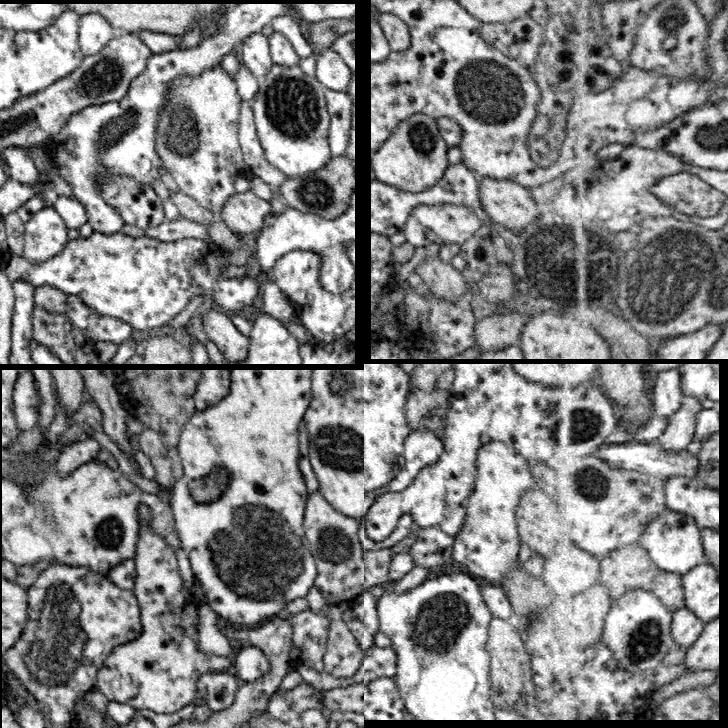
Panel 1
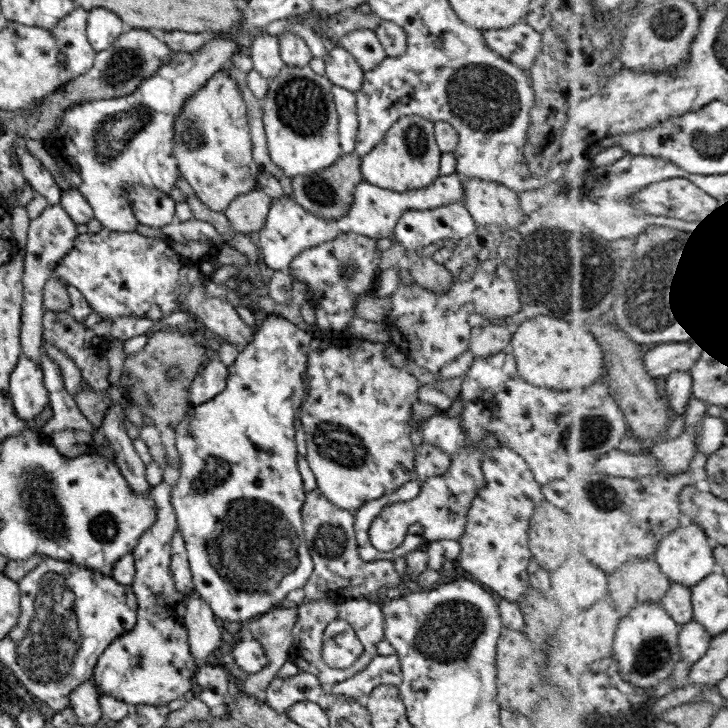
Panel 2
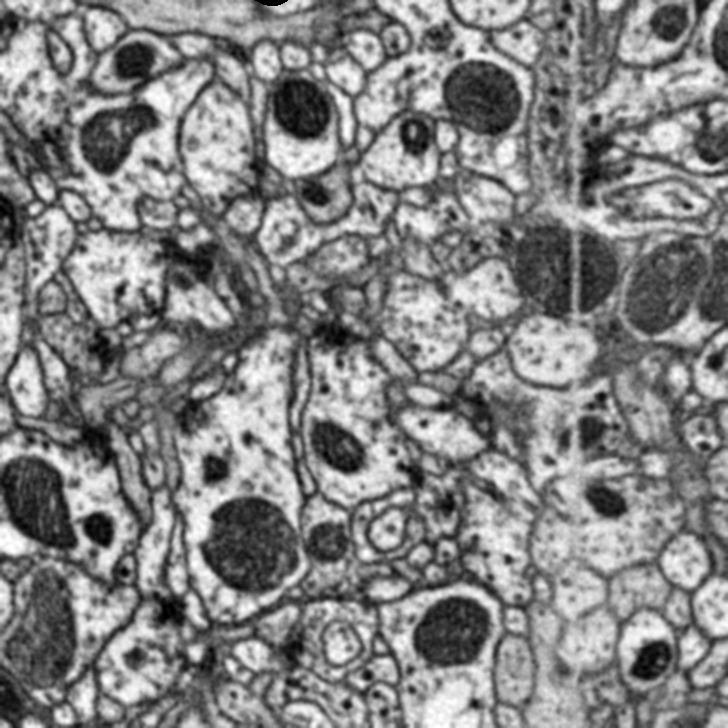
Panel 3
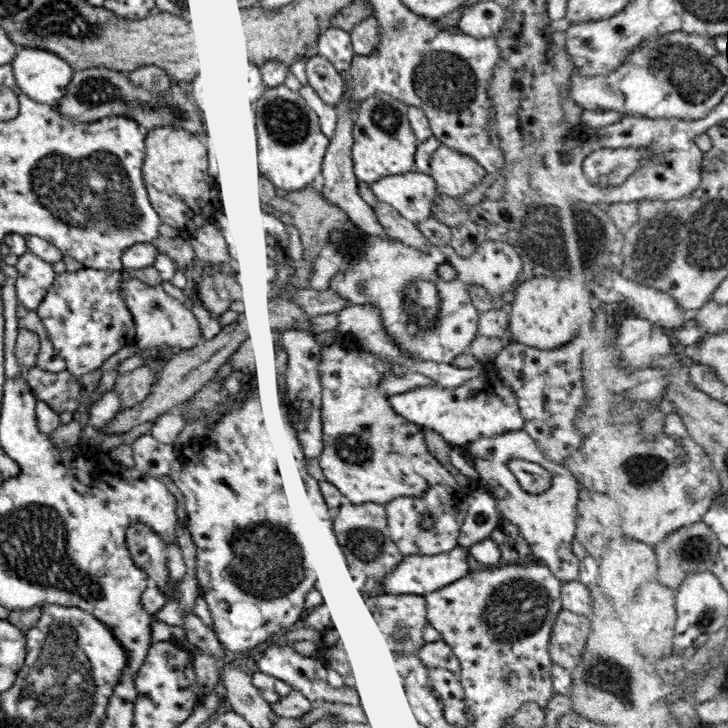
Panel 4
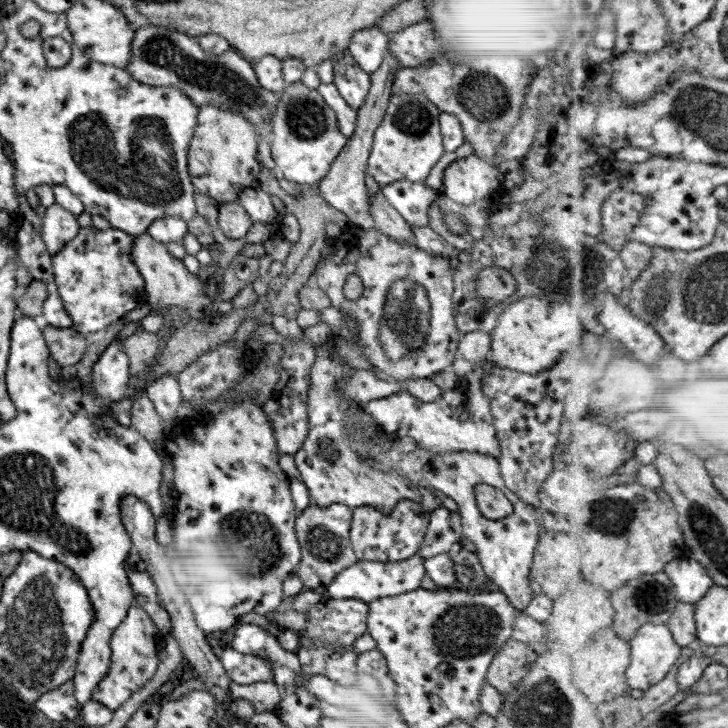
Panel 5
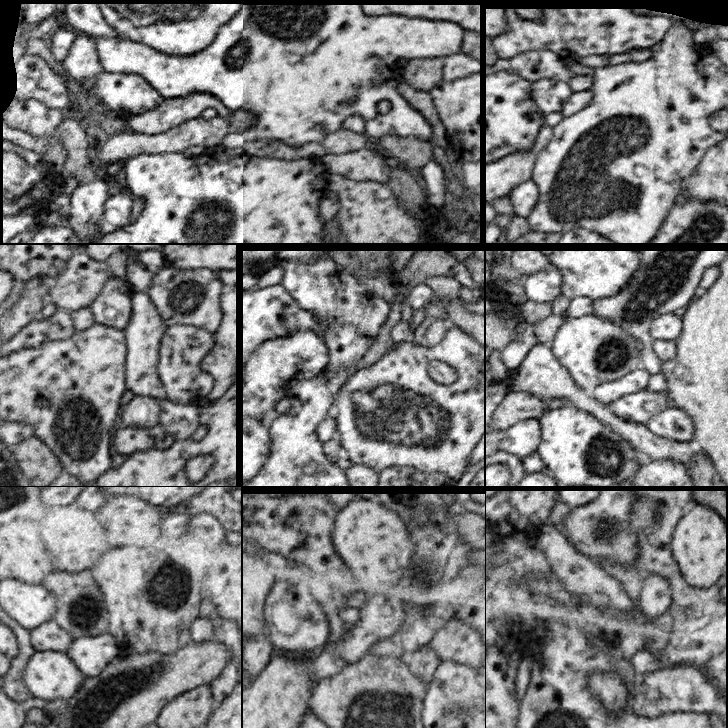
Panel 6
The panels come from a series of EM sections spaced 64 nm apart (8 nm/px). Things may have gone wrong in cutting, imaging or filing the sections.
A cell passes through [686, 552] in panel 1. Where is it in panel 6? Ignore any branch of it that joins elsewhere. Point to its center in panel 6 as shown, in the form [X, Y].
[90, 656]

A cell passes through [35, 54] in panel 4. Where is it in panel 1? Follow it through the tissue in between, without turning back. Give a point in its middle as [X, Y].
[94, 32]

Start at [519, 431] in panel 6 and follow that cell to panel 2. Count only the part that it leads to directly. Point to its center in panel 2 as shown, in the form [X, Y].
[415, 229]

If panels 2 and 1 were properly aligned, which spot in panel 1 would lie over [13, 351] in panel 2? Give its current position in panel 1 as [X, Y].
[4, 355]

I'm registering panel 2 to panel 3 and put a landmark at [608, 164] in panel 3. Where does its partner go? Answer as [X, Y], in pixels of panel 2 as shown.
[608, 164]

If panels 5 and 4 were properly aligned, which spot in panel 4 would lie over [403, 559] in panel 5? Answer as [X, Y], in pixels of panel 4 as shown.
[448, 547]

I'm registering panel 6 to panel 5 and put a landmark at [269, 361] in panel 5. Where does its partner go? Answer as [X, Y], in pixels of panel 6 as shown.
[381, 279]

